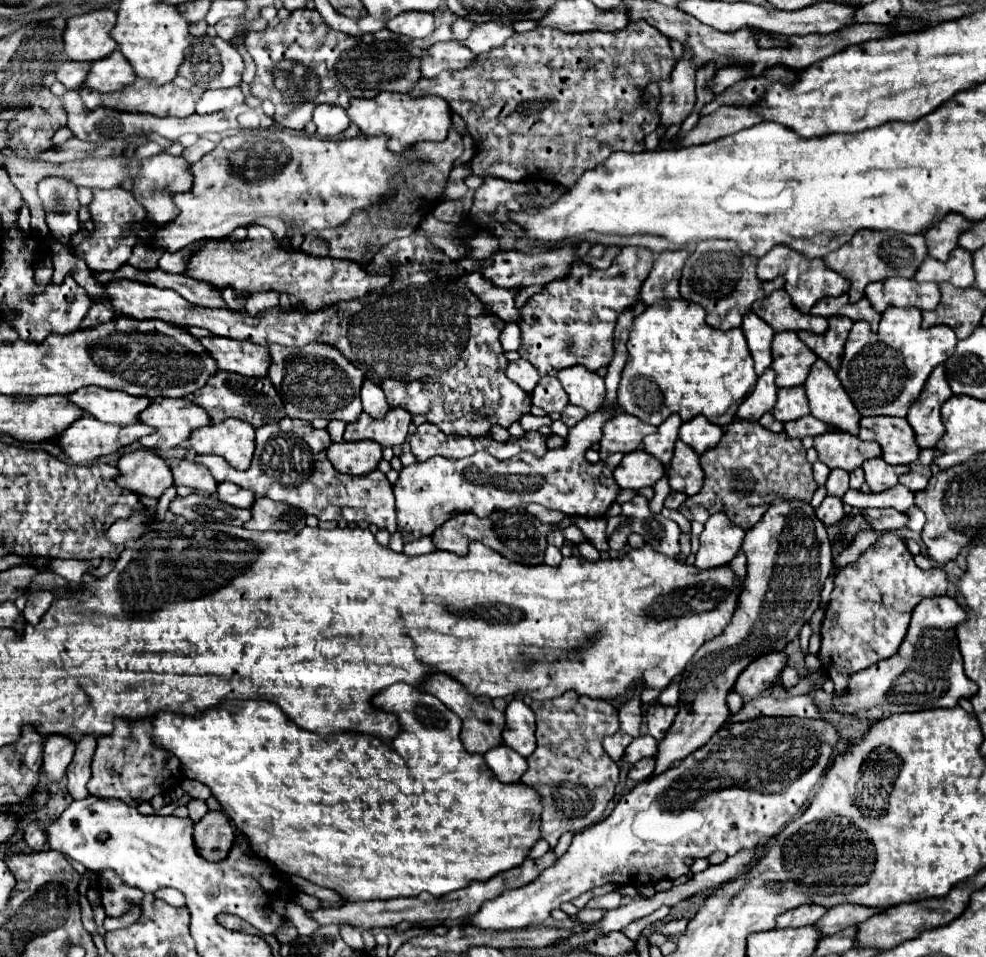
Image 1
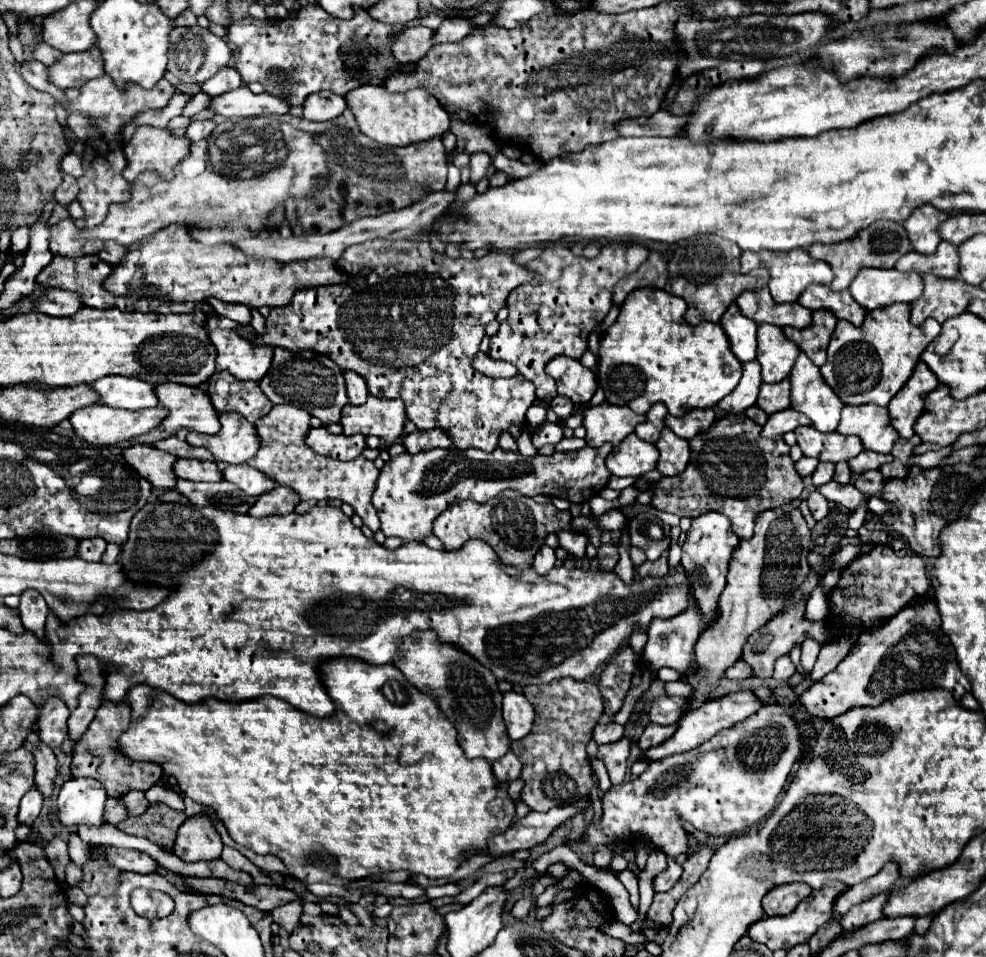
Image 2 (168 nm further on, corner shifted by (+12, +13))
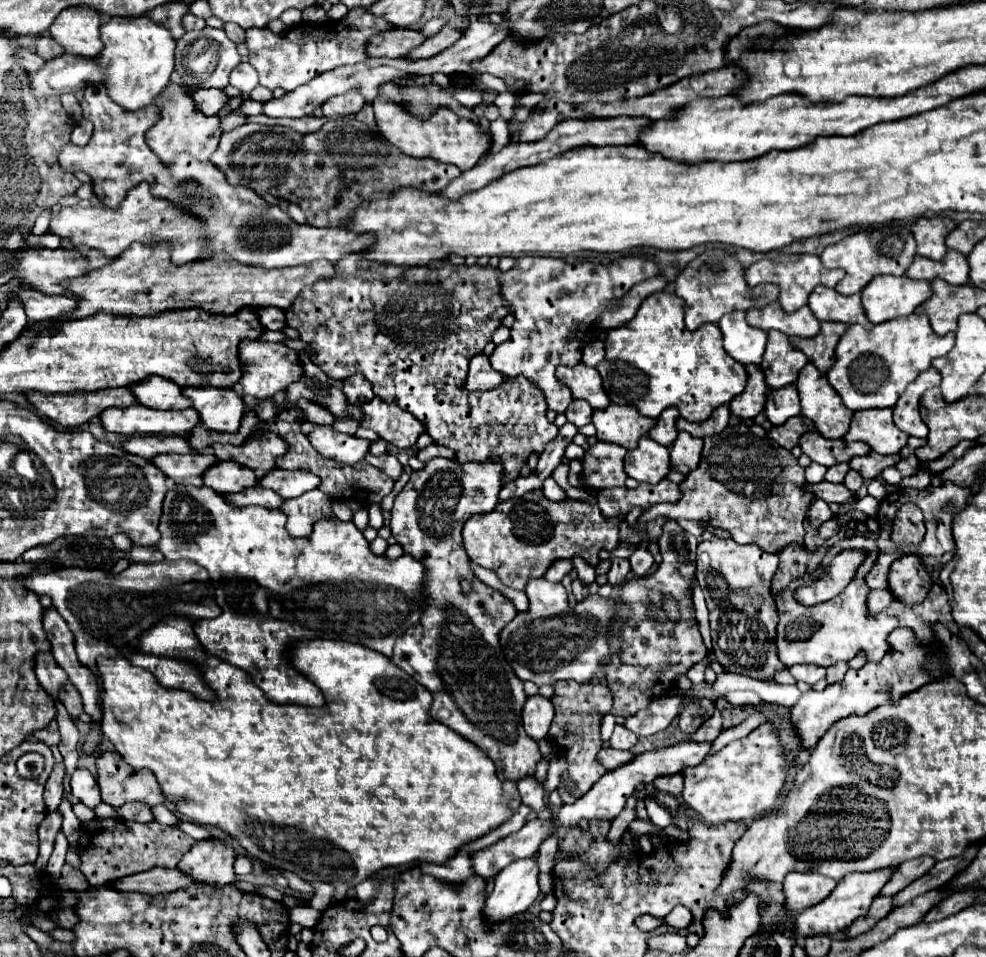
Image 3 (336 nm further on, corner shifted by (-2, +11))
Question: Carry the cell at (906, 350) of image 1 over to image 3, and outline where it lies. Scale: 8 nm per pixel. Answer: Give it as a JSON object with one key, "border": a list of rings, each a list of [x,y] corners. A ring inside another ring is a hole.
{"border":[[[909,314],[903,318],[895,318],[879,326],[873,326],[871,330],[863,330],[861,326],[849,326],[835,348],[835,364],[827,372],[827,380],[841,396],[843,404],[853,412],[867,408],[893,408],[897,398],[907,388],[907,384],[911,384],[923,370],[927,370],[933,358],[947,356],[953,344],[955,344],[955,334],[949,332],[945,336],[935,336],[935,332],[931,332],[931,324],[925,314]]]}

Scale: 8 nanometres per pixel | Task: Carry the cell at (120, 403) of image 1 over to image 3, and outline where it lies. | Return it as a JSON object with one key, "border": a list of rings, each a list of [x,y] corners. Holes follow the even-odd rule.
{"border":[[[147,376],[147,380],[141,380],[139,384],[133,384],[131,390],[137,396],[137,400],[141,404],[149,406],[149,408],[185,410],[185,408],[193,406],[191,400],[187,400],[183,396],[183,388],[179,388],[171,380],[163,380],[163,376]]]}

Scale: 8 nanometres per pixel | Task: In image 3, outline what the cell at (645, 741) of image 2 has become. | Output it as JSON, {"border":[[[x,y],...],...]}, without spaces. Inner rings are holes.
{"border":[[[717,710],[711,720],[707,720],[695,734],[691,734],[691,738],[695,742],[713,742],[721,734],[721,730],[723,730],[723,716]]]}

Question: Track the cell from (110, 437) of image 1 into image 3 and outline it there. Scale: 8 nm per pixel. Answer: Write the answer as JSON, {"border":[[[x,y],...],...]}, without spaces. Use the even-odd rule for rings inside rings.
{"border":[[[143,404],[129,408],[107,408],[101,414],[103,428],[121,436],[135,434],[189,434],[199,424],[199,412],[189,410],[153,410]]]}

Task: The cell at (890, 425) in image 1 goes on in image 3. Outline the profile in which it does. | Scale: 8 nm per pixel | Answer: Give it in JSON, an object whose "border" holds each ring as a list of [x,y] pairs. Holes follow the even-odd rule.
{"border":[[[891,408],[855,412],[851,428],[843,436],[845,442],[865,442],[873,452],[879,454],[897,454],[907,444],[907,438],[909,436],[893,424]]]}

